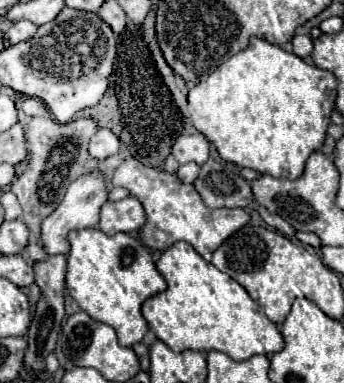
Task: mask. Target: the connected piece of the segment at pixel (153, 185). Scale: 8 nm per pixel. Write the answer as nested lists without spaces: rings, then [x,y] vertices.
[[[130,158],[122,162],[112,178],[112,186],[126,188],[132,196],[136,196],[144,210],[146,210],[146,224],[140,230],[140,240],[144,246],[152,250],[168,250],[172,244],[184,240],[192,244],[192,248],[206,260],[212,258],[212,252],[240,226],[246,226],[250,222],[250,214],[244,208],[218,208],[212,210],[204,206],[200,194],[196,194],[196,188],[192,184],[180,182],[174,174],[168,174],[164,170],[154,170],[150,166],[140,164],[136,158]]]

